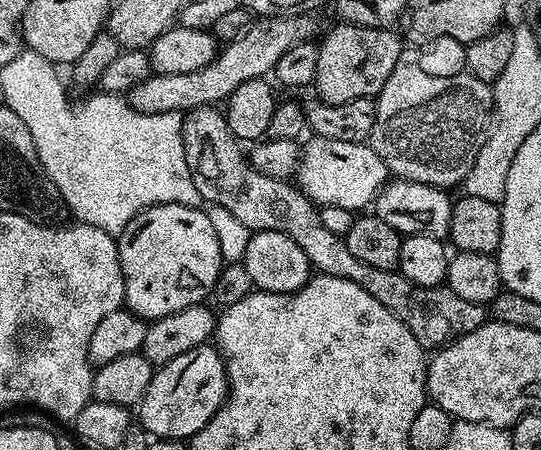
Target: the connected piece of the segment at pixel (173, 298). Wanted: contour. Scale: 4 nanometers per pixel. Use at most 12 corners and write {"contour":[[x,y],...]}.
{"contour":[[147,207],[118,236],[127,310],[204,303],[225,266],[207,210]]}

